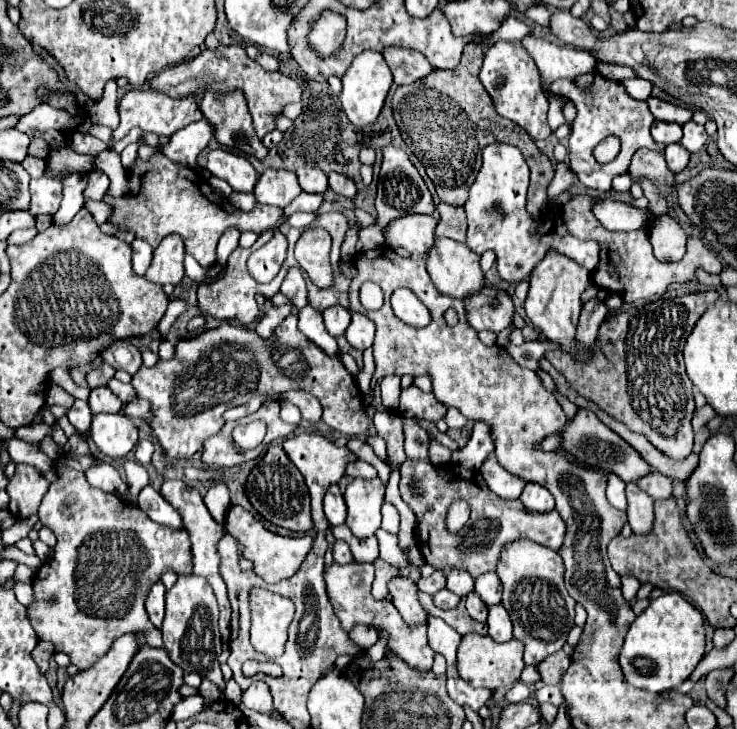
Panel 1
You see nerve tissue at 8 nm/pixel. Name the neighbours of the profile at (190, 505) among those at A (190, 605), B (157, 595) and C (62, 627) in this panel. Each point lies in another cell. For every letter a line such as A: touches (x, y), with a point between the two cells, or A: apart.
A: touches (204, 579)
B: apart
C: touches (190, 549)

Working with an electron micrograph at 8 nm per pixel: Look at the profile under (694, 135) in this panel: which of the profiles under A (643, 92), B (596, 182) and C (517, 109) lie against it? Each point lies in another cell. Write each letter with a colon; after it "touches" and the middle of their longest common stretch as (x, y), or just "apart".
A: apart
B: apart
C: apart

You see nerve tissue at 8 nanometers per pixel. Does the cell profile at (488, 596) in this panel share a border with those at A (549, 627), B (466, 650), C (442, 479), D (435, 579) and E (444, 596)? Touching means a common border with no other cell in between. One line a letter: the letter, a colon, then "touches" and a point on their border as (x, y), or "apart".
A: touches (501, 586)
B: apart
C: touches (485, 572)
D: apart
E: apart

